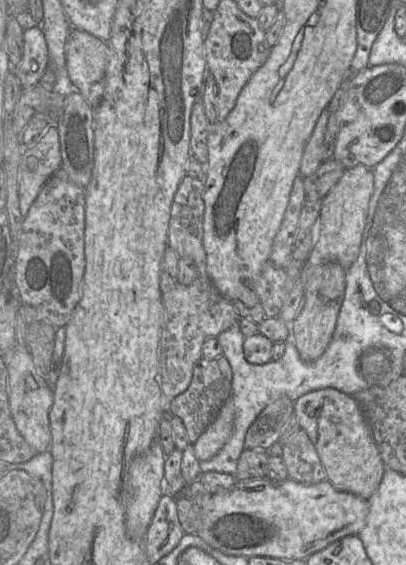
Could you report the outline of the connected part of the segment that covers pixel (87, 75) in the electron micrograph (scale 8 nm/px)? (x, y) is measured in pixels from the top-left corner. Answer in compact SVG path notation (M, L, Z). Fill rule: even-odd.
M71 27L65 43L65 58L71 84L96 108L104 93L109 62L108 43L84 30Z

